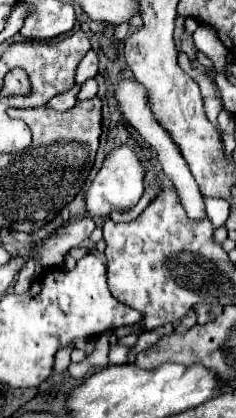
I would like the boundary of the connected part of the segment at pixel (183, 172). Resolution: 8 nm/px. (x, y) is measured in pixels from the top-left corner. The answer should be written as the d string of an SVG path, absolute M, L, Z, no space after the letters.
M120 80L118 86L116 86L116 90L114 90L114 98L116 98L116 102L118 102L118 110L122 112L122 116L140 132L140 136L142 136L142 138L152 146L152 150L156 152L158 162L162 164L164 174L166 174L166 176L170 178L170 182L174 184L174 188L176 188L176 192L178 192L178 196L180 196L180 202L182 202L182 206L184 206L188 218L190 218L190 220L196 220L196 222L198 222L198 220L204 220L204 218L206 218L206 208L204 208L204 198L202 198L202 194L200 194L200 188L198 188L194 176L190 174L188 164L186 164L186 160L184 160L180 148L178 148L176 142L172 140L172 136L160 126L160 122L154 118L154 112L152 112L150 102L148 102L146 88L144 88L140 82L136 82L136 80Z

